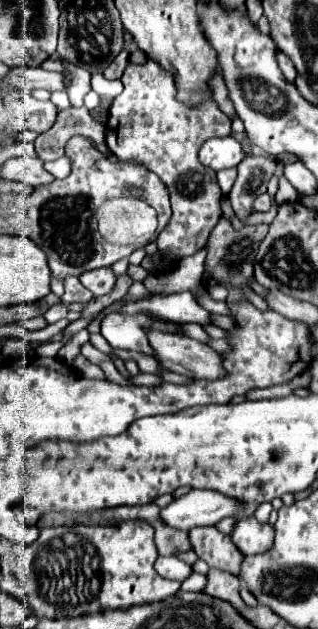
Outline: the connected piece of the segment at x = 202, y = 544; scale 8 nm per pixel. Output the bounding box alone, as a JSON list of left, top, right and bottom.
[190,527,242,575]

